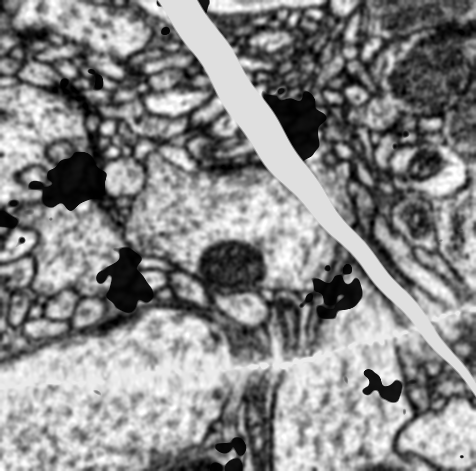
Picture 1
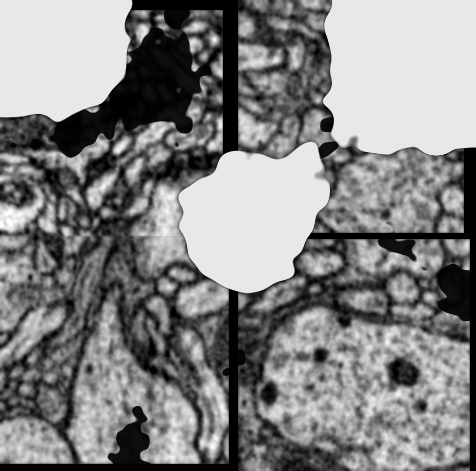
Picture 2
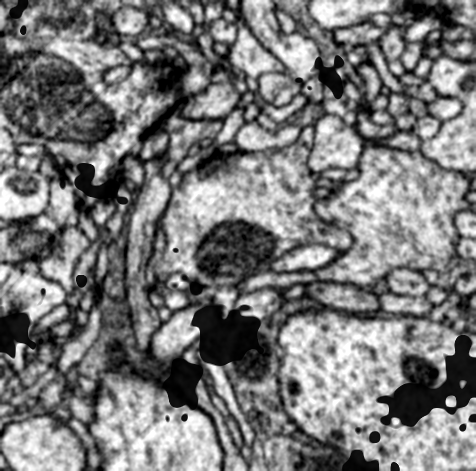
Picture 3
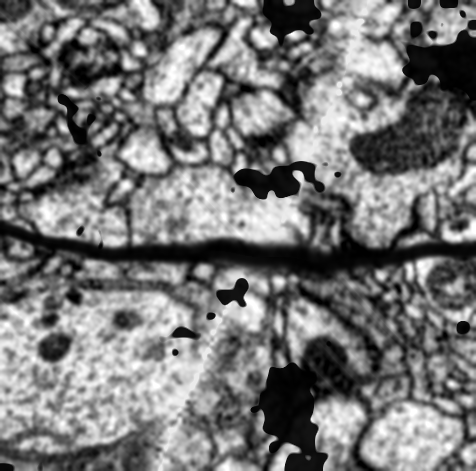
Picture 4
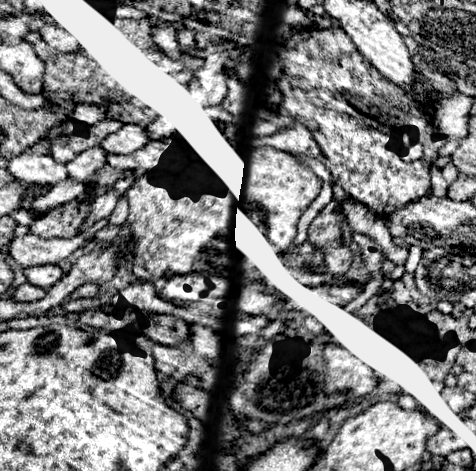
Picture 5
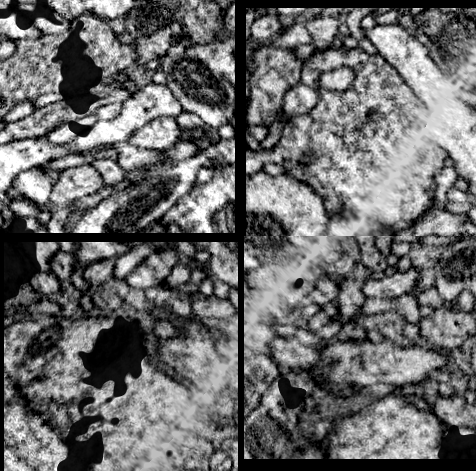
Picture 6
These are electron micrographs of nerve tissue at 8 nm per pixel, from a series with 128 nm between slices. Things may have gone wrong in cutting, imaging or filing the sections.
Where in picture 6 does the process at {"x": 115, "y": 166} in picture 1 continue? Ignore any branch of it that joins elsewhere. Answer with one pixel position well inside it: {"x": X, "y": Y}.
{"x": 156, "y": 135}

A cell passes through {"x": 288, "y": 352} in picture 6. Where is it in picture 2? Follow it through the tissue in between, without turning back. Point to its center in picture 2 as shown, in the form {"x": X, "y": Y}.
{"x": 291, "y": 289}

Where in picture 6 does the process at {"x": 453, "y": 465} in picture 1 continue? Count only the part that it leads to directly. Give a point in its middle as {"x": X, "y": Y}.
{"x": 391, "y": 437}

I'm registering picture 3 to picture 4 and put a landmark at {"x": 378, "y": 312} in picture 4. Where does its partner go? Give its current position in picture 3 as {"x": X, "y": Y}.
{"x": 97, "y": 331}

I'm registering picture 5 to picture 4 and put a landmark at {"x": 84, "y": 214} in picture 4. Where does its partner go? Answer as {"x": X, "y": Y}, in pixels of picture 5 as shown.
{"x": 88, "y": 224}

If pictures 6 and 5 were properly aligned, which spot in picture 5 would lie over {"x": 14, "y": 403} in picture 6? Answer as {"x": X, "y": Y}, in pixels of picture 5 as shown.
{"x": 12, "y": 409}

